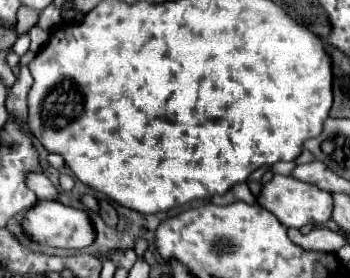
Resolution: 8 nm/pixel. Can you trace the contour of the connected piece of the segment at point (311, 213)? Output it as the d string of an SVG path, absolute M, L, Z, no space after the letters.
M274 175L270 183L264 185L262 195L258 197L258 203L268 209L270 213L274 213L278 217L278 221L286 227L304 227L304 225L324 225L330 217L332 217L332 209L334 209L334 201L332 195L328 191L318 189L312 183L304 183L300 179L294 179L292 175Z

